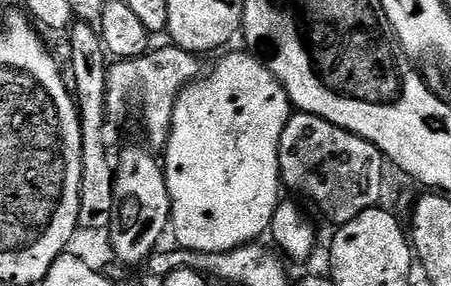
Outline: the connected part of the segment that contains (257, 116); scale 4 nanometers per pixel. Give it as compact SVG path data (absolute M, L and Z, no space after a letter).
M243 52L225 57L208 76L206 73L194 84L188 84L180 92L173 110L171 134L165 149L167 189L171 199L169 228L173 236L175 232L179 243L176 245L188 252L228 252L256 243L268 235L273 214L281 203L279 143L293 115L293 105L266 63Z

